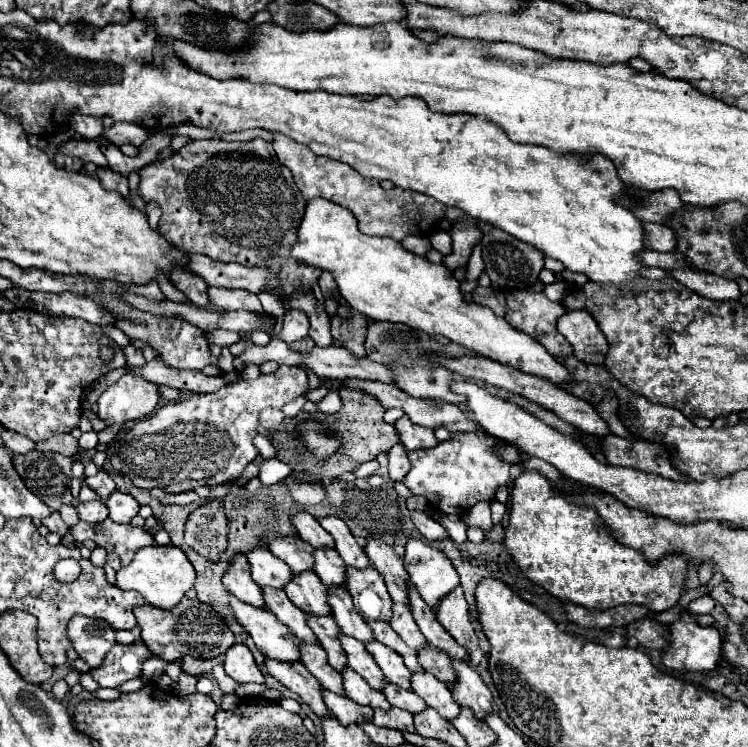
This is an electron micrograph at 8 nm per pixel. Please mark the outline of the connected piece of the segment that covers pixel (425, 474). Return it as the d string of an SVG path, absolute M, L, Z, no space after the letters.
M482 429L476 433L454 433L454 439L438 443L432 449L410 451L412 469L404 477L404 483L414 495L424 495L442 513L464 515L478 501L492 501L496 489L508 483L512 465L500 459L502 447L506 447L506 441Z

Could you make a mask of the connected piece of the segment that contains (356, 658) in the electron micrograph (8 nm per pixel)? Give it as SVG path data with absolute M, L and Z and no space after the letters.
M340 633L338 639L340 639L342 649L348 655L348 667L352 667L358 675L362 675L372 689L382 689L384 675L382 675L380 667L376 665L376 661L372 659L372 655L366 651L364 643L356 641L354 637L348 637L344 633Z

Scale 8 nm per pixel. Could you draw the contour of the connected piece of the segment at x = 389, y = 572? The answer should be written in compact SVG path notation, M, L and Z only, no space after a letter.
M366 537L364 551L366 551L370 563L384 577L384 583L388 587L388 593L390 593L392 601L398 601L398 603L406 603L408 605L408 589L406 589L406 583L408 583L410 577L408 577L408 573L404 569L402 559L392 551L390 545L386 545L384 541L374 539L374 537Z

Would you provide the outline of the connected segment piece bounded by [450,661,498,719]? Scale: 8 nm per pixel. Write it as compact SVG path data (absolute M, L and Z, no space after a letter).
M452 661L452 669L456 673L456 681L450 685L450 691L460 707L470 707L478 719L498 711L490 689L474 667L464 661Z

